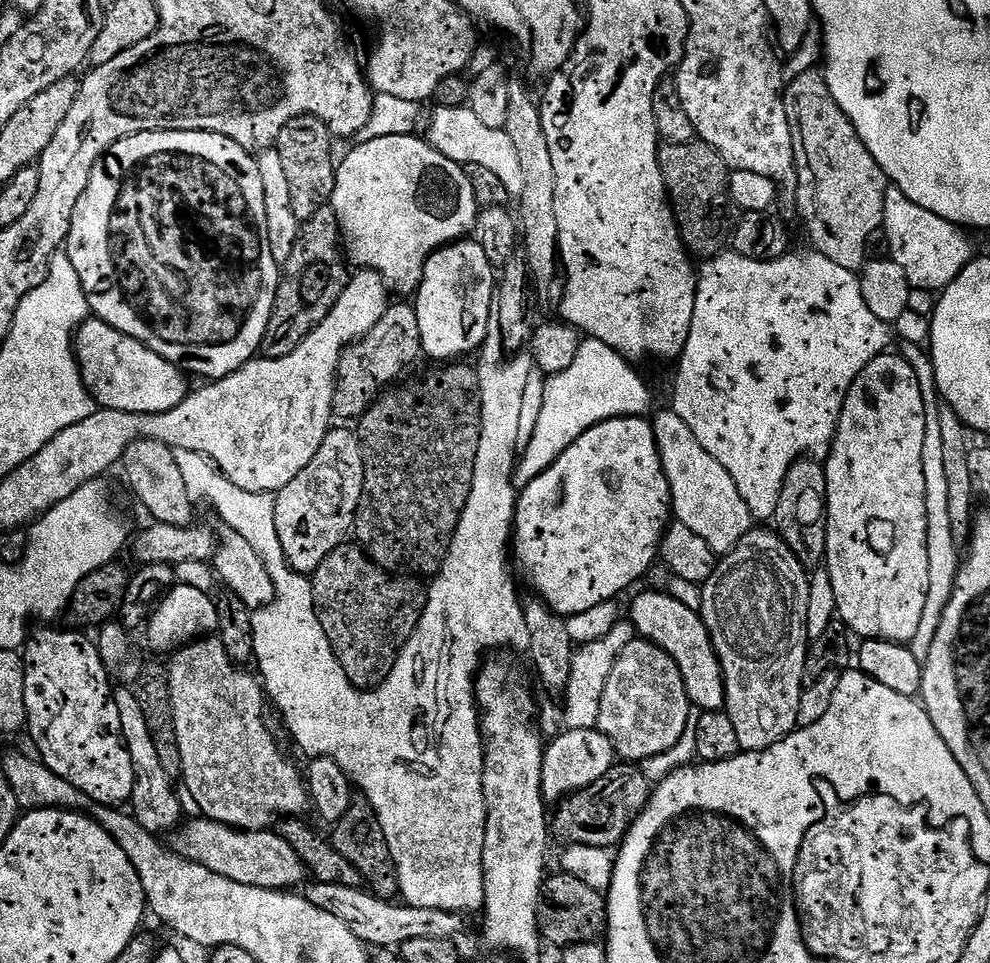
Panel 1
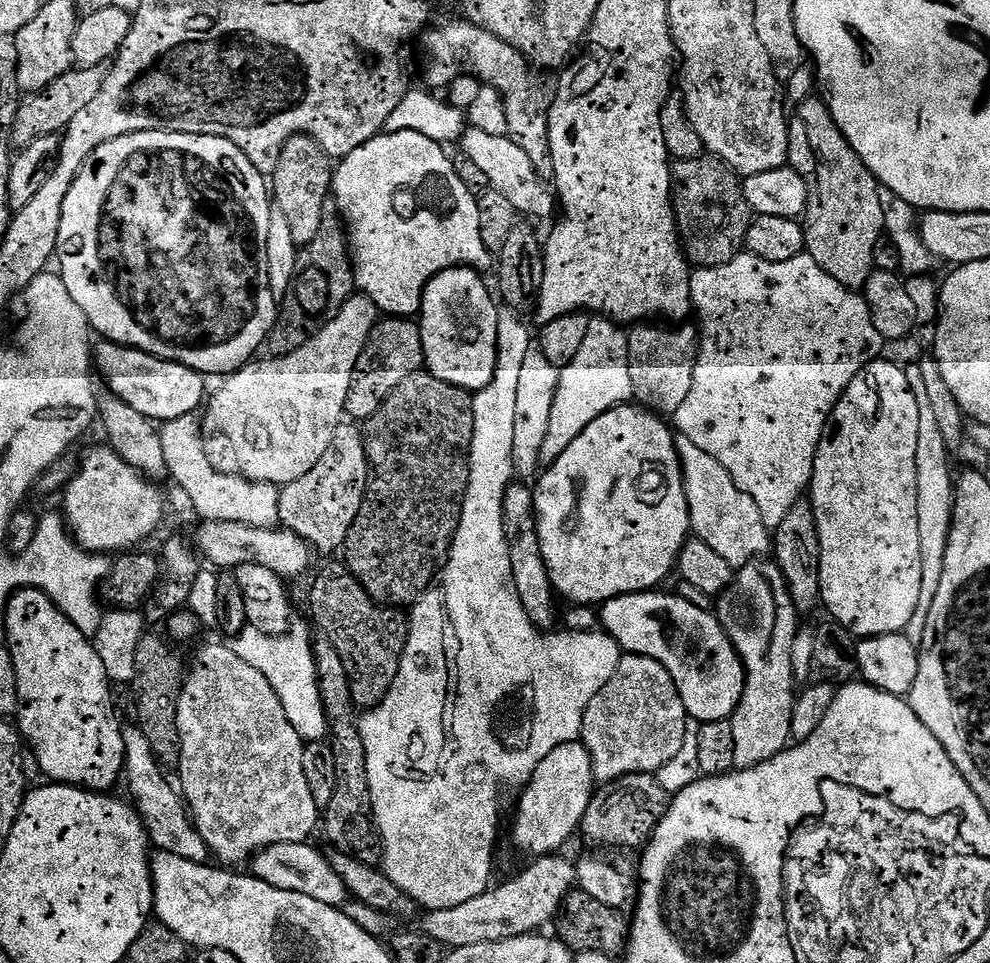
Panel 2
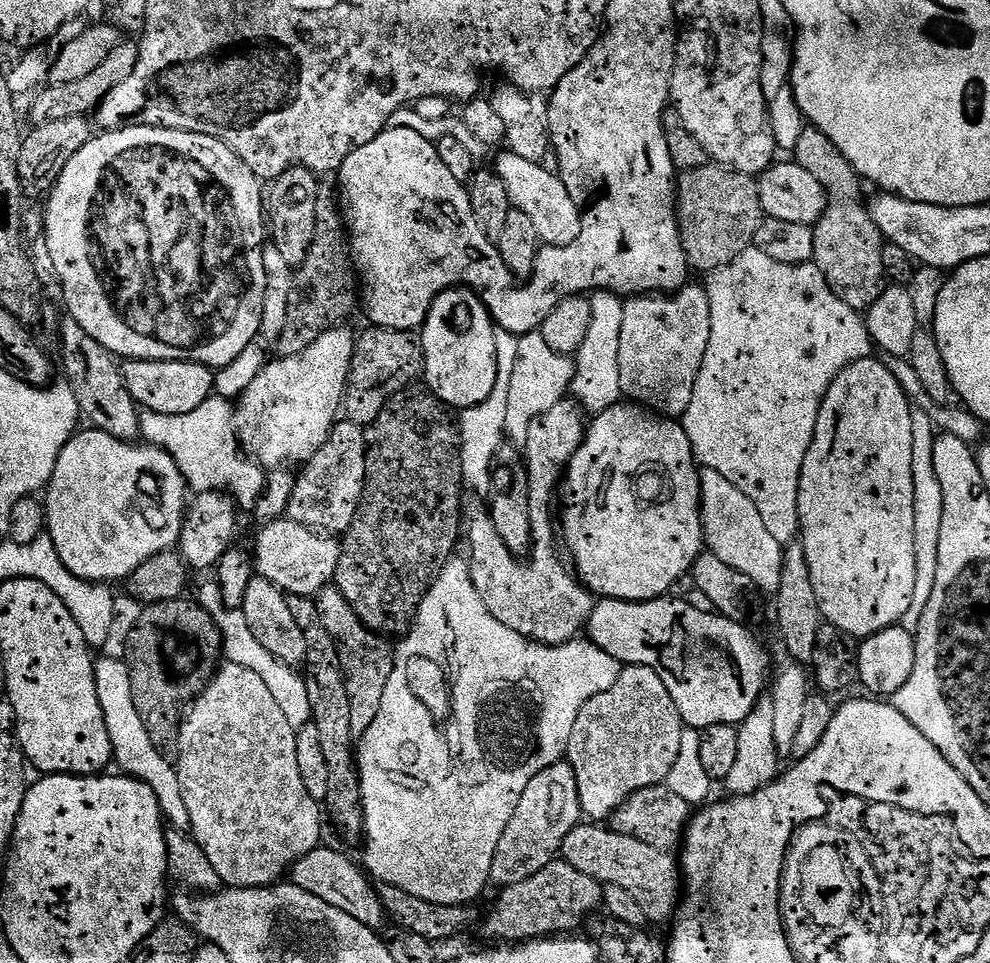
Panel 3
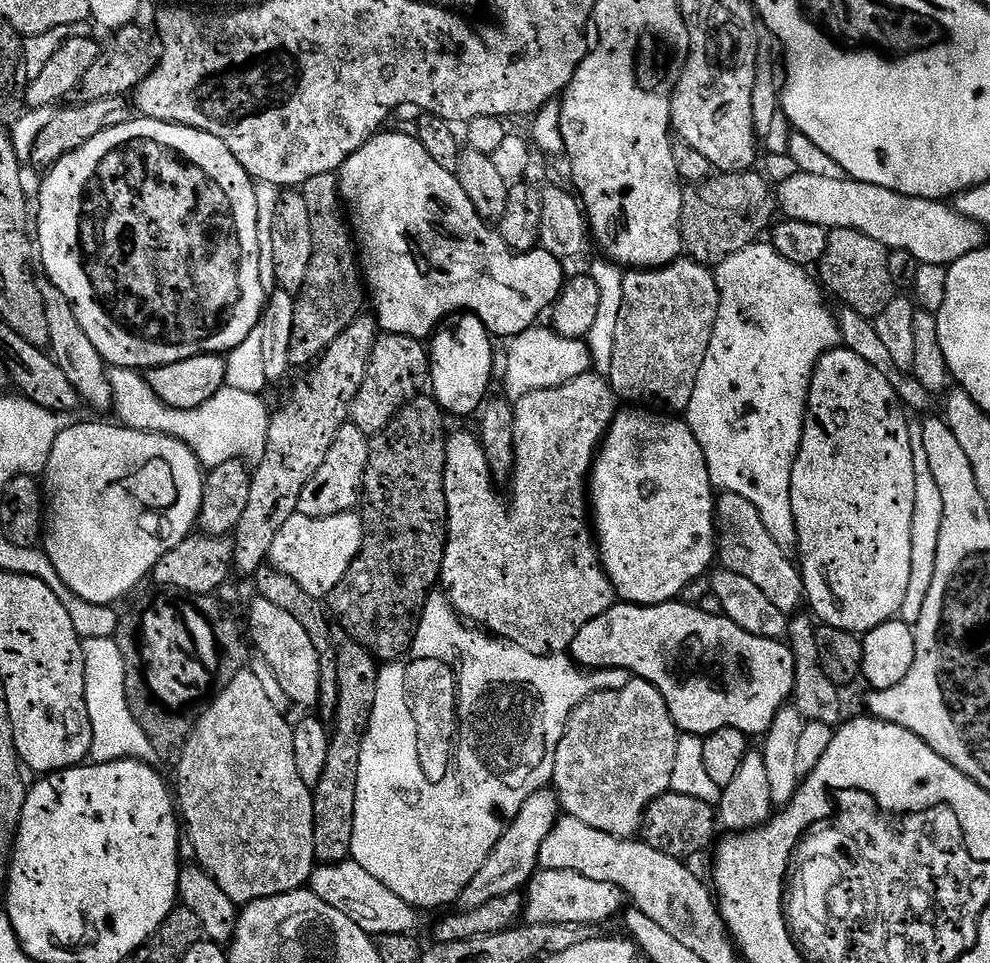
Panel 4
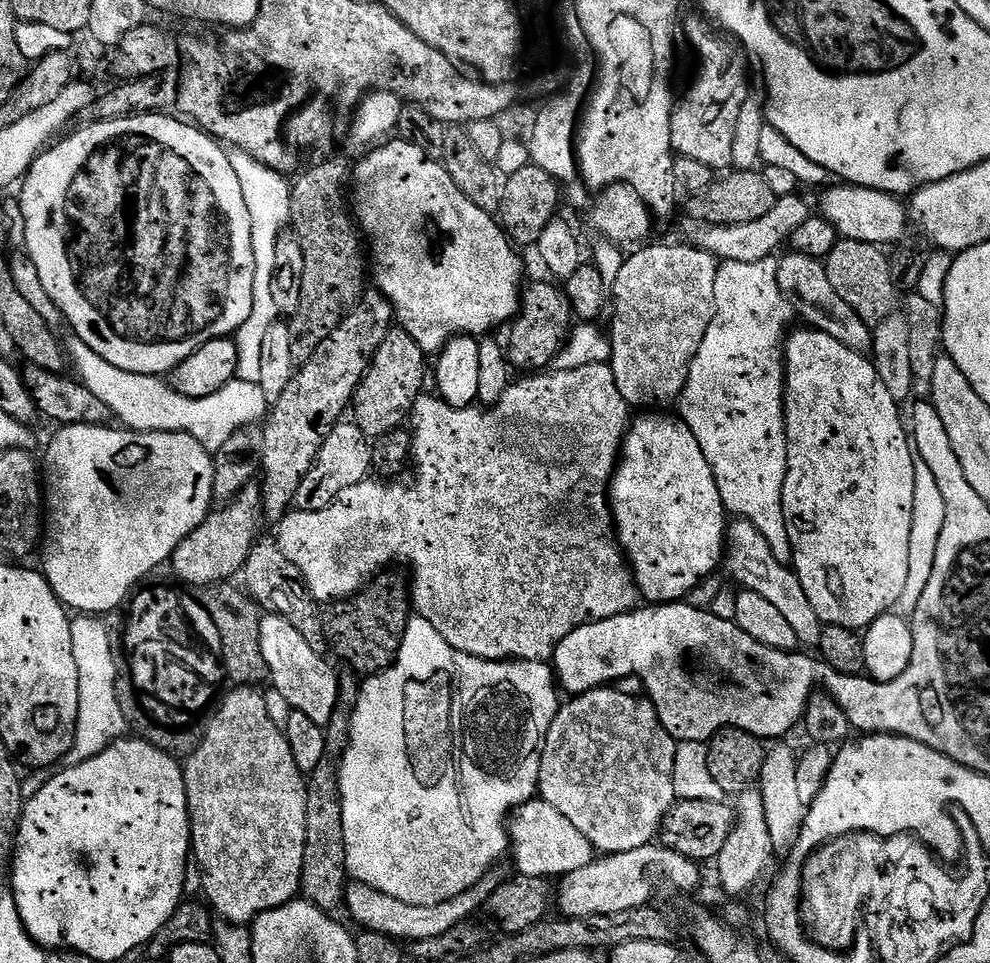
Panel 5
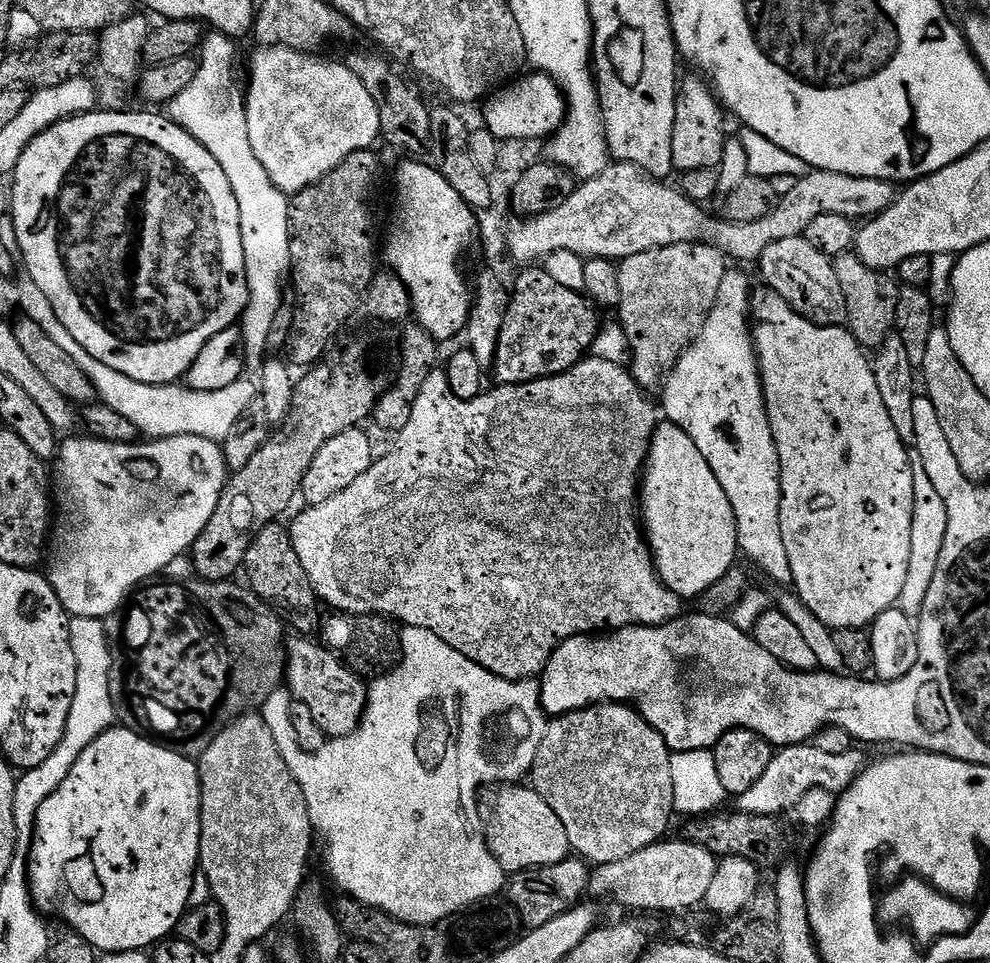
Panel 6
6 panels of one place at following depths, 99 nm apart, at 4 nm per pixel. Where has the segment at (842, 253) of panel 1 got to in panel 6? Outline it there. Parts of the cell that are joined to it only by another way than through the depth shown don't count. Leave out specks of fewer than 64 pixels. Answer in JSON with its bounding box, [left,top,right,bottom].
[835,254,901,350]

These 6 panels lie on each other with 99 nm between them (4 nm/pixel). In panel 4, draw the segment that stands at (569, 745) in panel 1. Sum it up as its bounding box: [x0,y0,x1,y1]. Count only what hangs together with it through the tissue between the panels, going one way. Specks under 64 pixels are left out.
[458,787,561,909]

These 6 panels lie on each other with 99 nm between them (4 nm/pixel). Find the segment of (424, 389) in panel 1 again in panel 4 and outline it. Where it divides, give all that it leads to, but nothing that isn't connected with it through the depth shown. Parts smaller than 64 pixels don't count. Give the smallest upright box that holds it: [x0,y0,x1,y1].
[326,395,448,662]

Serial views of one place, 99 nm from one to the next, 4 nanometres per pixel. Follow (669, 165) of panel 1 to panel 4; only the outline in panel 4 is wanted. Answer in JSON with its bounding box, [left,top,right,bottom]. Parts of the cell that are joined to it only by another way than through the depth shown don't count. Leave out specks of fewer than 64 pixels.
[680,171,778,266]

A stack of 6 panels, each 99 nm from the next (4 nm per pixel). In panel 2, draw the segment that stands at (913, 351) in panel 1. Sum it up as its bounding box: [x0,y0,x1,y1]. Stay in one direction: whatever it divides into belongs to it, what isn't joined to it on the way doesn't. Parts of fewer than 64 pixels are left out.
[904,362,954,646]

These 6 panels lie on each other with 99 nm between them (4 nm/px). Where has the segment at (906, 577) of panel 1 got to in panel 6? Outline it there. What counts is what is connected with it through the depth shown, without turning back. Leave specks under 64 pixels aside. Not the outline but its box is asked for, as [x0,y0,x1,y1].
[750,290,914,629]

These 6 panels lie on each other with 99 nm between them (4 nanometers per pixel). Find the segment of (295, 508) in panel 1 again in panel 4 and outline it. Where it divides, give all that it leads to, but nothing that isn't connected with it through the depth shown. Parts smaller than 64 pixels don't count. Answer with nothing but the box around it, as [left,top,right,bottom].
[298,423,369,518]

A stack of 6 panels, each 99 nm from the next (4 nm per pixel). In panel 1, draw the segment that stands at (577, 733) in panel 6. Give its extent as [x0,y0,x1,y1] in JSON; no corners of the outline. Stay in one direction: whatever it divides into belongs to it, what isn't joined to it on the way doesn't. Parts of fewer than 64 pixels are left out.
[596,639,694,762]

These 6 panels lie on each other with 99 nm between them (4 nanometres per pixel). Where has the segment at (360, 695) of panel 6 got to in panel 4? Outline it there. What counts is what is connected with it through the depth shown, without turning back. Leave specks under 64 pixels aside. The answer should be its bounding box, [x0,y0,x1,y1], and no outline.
[246,595,320,710]

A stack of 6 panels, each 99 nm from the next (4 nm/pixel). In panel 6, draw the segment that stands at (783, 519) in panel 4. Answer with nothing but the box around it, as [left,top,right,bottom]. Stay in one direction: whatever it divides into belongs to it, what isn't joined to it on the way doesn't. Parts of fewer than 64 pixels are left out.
[662,271,792,586]

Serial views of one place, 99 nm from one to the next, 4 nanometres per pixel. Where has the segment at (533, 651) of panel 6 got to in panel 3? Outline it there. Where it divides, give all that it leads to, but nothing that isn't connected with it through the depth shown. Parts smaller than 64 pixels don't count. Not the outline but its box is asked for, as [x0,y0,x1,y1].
[254,398,593,644]

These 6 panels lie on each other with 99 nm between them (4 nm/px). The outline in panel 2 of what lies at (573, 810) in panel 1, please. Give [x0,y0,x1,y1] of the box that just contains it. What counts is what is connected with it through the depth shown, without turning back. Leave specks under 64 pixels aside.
[578,772,670,848]

